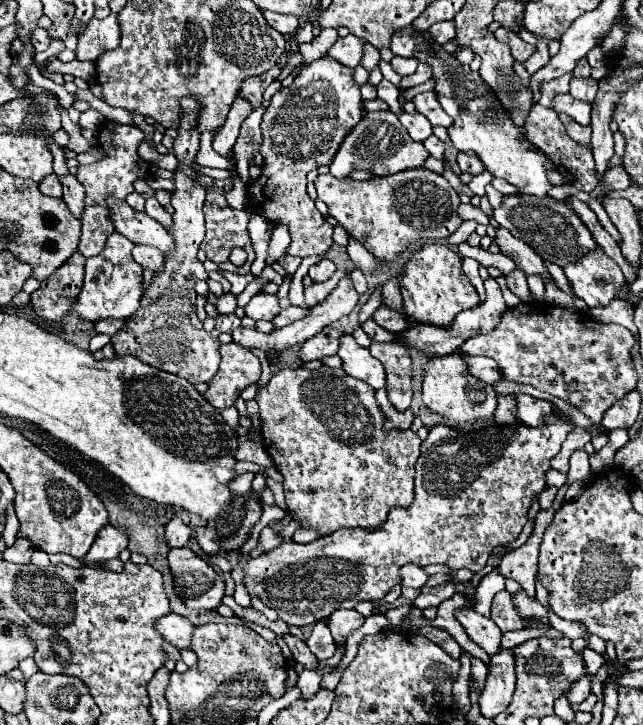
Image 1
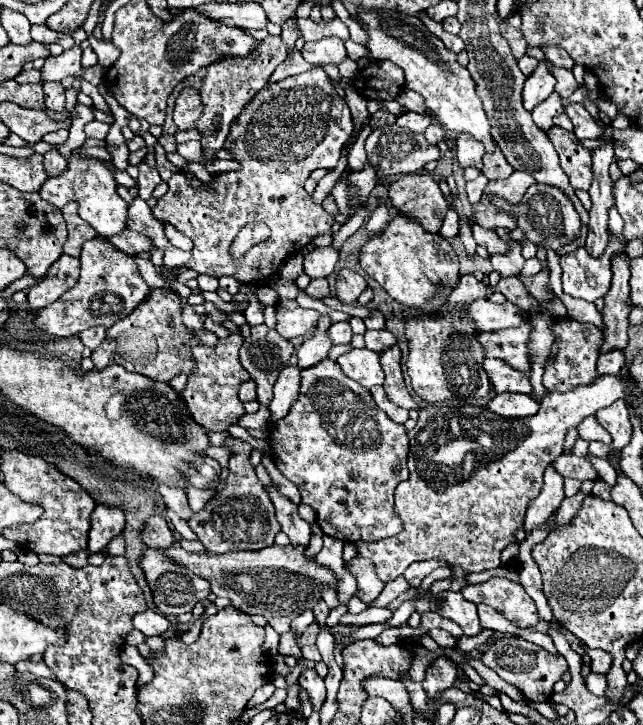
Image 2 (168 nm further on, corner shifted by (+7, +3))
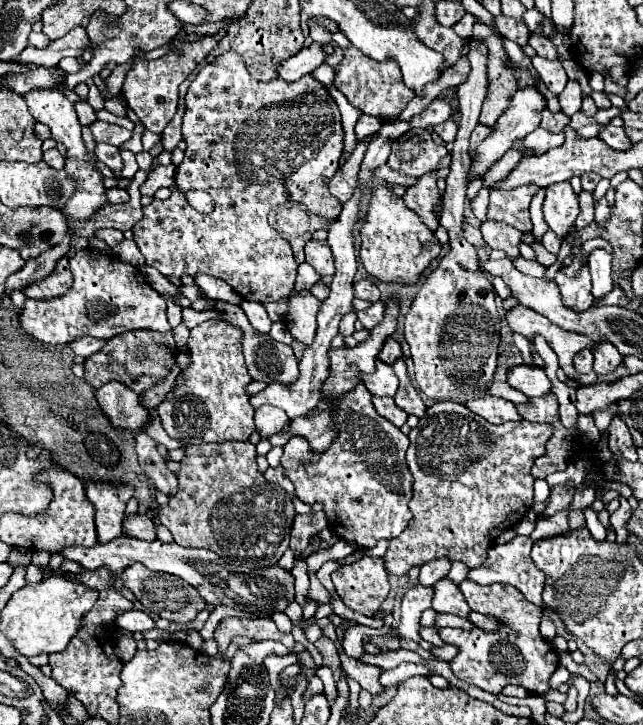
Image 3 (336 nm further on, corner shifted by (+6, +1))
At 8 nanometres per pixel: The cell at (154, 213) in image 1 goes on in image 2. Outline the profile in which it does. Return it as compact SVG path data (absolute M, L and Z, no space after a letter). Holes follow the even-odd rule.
M138 164L138 168L140 168L140 176L138 176L138 196L142 198L142 200L148 200L150 196L152 196L152 192L154 192L154 188L162 182L162 178L160 178L160 174L158 174L158 170L156 168L150 168L150 166L146 166L146 164Z

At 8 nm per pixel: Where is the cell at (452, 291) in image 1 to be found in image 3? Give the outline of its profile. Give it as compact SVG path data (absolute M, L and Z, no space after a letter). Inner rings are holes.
M375 186L371 192L371 200L359 228L361 248L359 258L365 270L381 282L403 282L415 284L419 274L431 264L433 258L439 256L441 244L433 236L433 232L413 214L403 198L395 196L389 186Z

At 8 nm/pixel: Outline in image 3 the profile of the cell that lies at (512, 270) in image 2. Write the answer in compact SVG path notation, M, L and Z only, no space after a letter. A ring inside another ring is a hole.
M483 222L481 224L483 240L497 250L505 250L507 258L515 260L519 256L519 244L521 244L521 232L507 222Z

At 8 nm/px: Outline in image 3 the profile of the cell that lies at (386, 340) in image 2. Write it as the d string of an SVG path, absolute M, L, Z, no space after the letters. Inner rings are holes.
M389 338L389 340L385 342L385 346L381 348L381 356L379 356L379 360L385 362L385 364L393 364L393 362L399 360L399 358L403 358L401 346L399 346L393 338Z

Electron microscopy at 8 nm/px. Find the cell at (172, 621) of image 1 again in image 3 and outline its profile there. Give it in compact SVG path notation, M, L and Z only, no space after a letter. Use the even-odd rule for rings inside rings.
M125 610L125 612L117 614L115 622L117 622L117 626L121 626L123 630L129 630L129 632L145 632L145 630L155 628L153 618L149 618L141 610Z

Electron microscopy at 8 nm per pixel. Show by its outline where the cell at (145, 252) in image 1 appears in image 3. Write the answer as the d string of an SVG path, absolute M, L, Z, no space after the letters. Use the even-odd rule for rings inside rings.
M105 228L105 230L97 230L95 232L95 238L103 240L109 248L115 248L115 242L121 242L123 240L123 232L119 232L115 228Z

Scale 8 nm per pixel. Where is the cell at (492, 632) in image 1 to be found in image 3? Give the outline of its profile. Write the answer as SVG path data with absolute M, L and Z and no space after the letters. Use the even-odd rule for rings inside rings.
M443 578L439 582L433 584L433 610L435 612L447 612L447 614L457 614L457 616L463 616L467 618L467 614L471 612L461 590L449 580L449 578Z

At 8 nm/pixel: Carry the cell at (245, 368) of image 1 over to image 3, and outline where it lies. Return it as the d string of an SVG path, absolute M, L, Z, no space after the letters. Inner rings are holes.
M207 320L191 330L189 336L191 364L179 374L177 386L157 406L165 432L189 444L247 440L255 430L253 406L249 404L247 384L253 378L247 372L241 354L241 332L227 322Z

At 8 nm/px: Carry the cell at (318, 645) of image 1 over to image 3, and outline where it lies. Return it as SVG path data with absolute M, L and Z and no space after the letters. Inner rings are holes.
M313 676L313 678L309 680L309 684L307 684L307 690L303 692L303 702L311 700L313 696L317 696L317 694L321 694L321 692L323 692L323 682L319 680L319 676Z

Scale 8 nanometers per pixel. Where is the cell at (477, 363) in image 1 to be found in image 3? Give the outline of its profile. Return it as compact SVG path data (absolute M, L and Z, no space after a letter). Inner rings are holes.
M521 364L507 374L507 382L521 390L525 396L545 396L551 392L551 380L541 368L535 368L531 364Z

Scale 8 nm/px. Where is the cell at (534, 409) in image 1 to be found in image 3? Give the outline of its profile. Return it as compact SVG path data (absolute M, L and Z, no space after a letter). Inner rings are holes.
M477 398L477 400L469 400L465 404L473 414L485 418L491 424L501 424L501 422L515 422L521 420L521 416L517 414L517 408L513 402L507 402L503 398Z

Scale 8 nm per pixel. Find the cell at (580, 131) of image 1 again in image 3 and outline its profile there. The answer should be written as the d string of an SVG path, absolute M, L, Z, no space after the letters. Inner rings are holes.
M547 108L541 112L541 128L545 128L545 130L549 130L549 132L561 132L567 124L569 124L569 118L563 114L563 112L557 112L557 114L553 114L553 112L549 112Z

